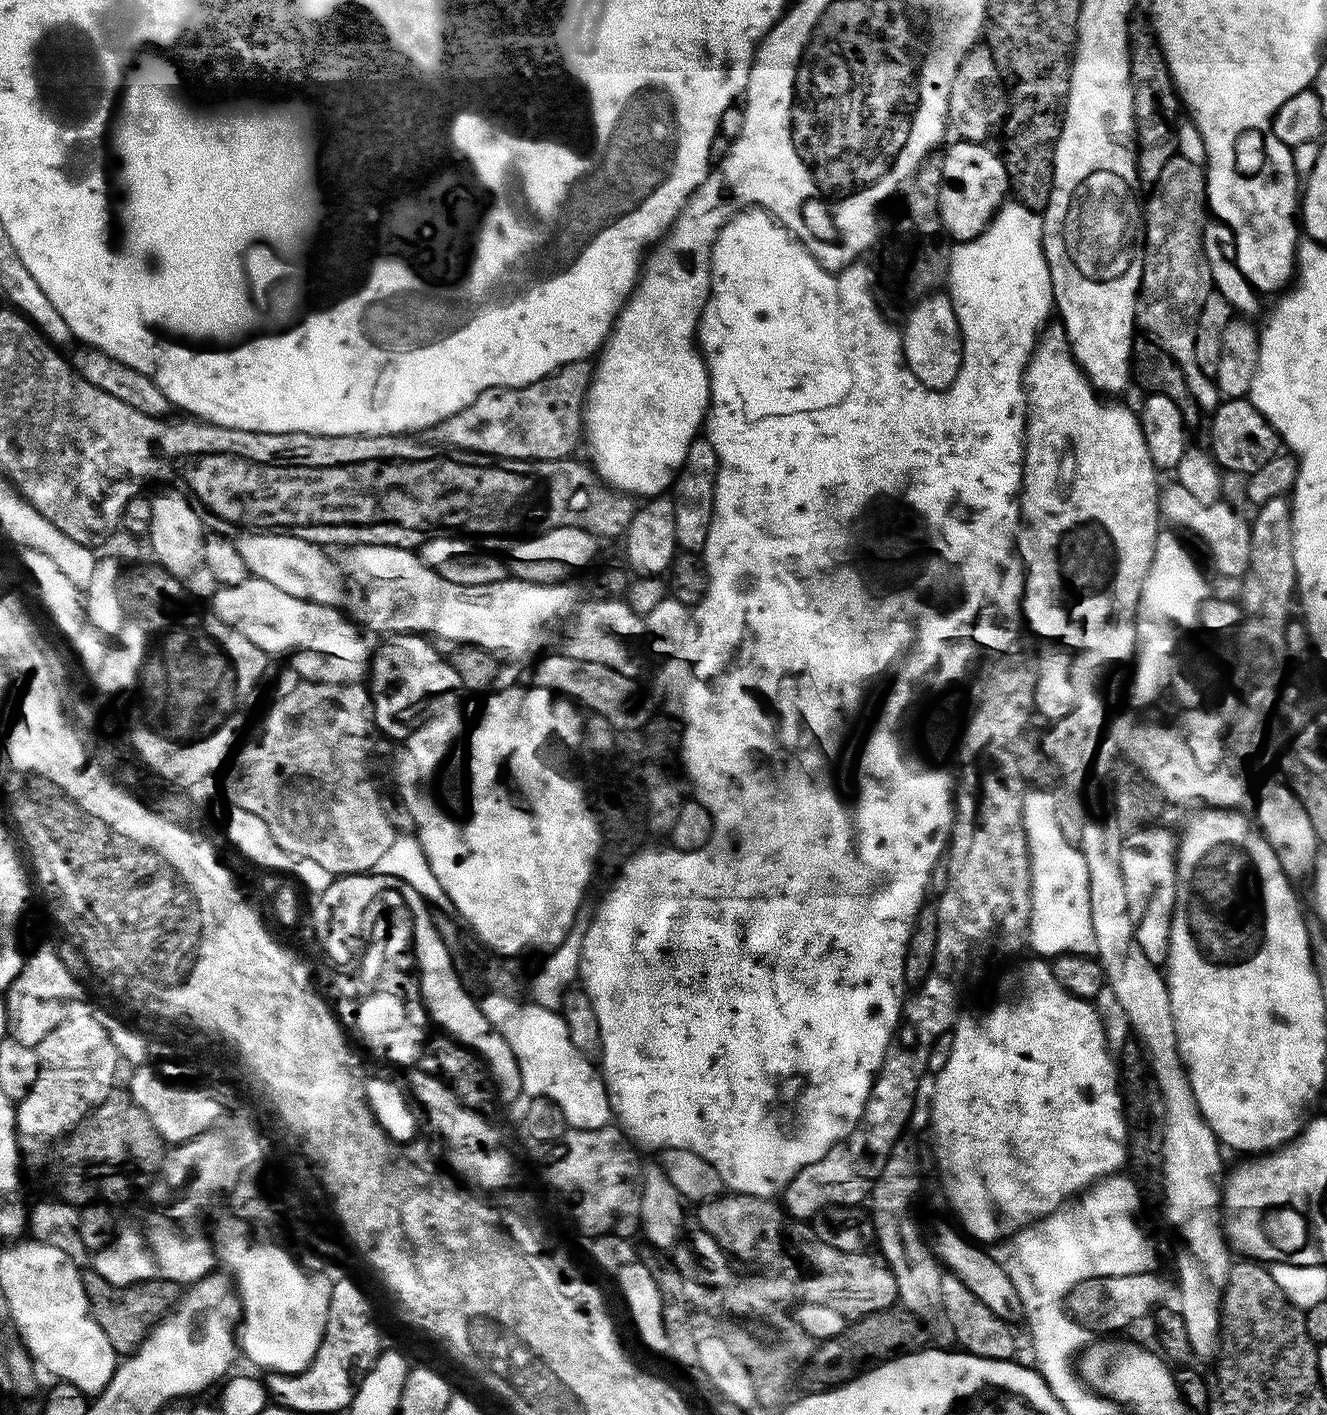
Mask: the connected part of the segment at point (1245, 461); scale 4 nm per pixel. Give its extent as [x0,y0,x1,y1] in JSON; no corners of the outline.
[1208,397,1278,476]

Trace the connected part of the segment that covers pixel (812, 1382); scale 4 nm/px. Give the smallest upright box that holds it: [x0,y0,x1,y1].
[798,1306,929,1393]

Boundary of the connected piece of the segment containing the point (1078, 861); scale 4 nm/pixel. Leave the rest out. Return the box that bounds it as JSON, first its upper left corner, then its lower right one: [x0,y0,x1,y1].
[1024,791,1096,957]

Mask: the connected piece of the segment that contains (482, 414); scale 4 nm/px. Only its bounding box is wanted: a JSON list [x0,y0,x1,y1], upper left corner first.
[430,358,593,460]

